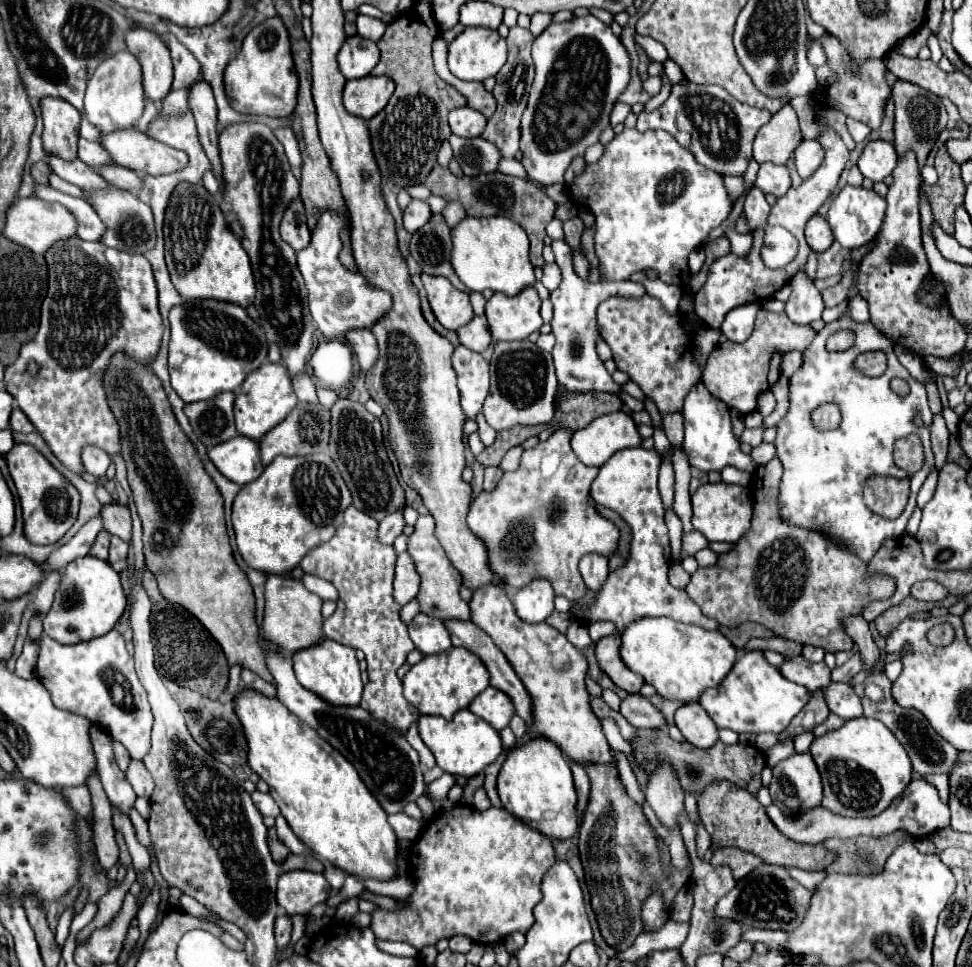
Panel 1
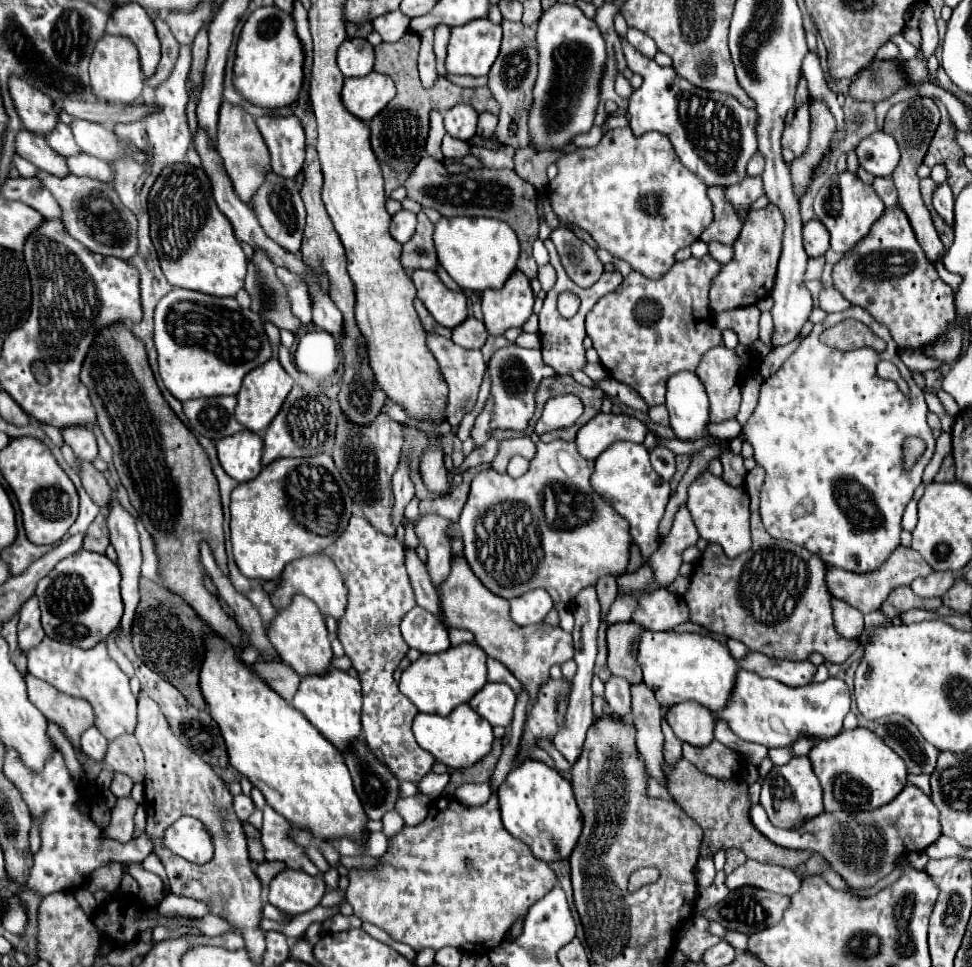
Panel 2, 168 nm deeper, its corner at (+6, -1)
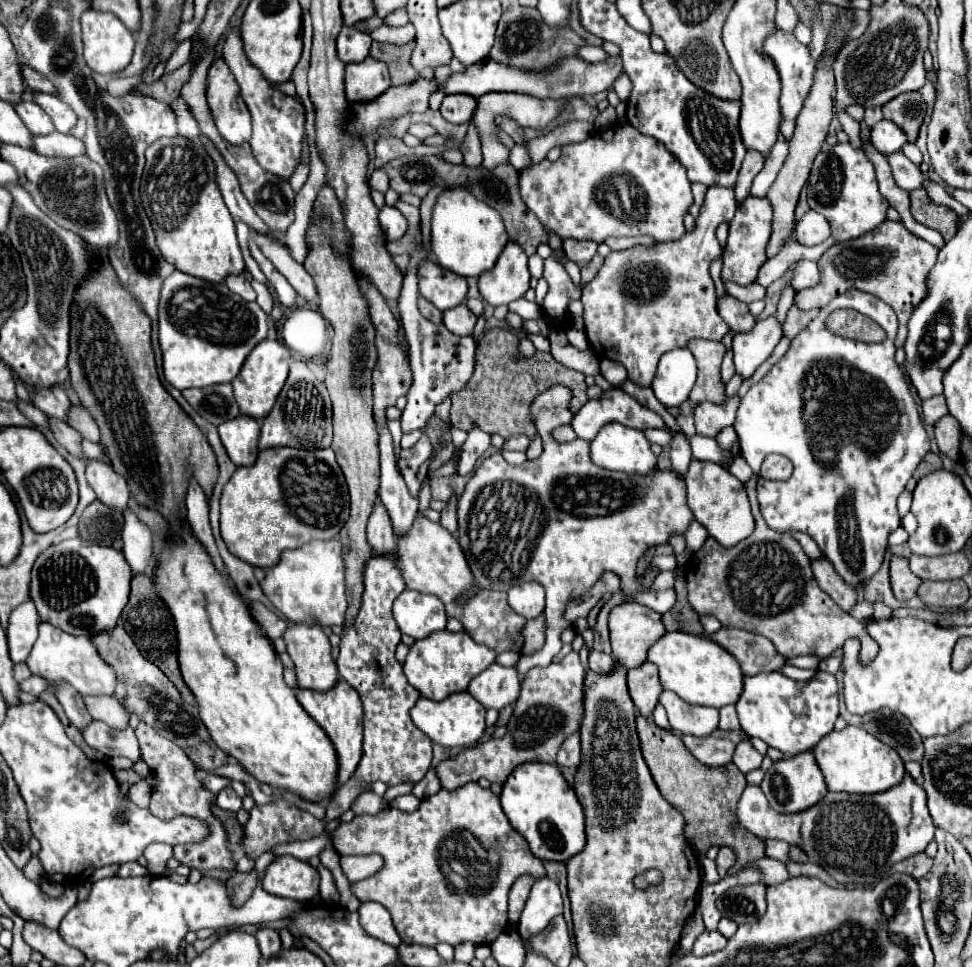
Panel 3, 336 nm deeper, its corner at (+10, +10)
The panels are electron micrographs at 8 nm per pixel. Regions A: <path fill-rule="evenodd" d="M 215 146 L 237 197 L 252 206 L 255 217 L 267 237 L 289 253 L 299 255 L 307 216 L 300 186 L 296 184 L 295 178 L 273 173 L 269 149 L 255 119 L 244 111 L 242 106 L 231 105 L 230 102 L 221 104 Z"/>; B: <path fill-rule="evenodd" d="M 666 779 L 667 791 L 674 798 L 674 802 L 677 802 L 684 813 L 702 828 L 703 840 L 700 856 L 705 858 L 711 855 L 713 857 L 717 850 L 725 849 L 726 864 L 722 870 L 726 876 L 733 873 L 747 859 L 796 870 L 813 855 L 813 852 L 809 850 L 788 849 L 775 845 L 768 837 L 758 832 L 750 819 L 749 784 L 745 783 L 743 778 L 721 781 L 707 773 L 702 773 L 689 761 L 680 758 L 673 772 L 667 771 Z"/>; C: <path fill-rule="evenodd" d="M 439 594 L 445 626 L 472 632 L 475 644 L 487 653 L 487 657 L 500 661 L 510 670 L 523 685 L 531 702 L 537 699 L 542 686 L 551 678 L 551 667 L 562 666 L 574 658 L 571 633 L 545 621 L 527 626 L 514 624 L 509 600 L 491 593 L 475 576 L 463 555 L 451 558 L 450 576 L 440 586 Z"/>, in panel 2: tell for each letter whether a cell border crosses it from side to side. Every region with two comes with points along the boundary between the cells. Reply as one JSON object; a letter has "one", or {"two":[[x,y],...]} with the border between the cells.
{"A":{"two":[[272,172],[265,177],[265,180],[257,188],[251,199],[252,205]]},"B":{"two":[[724,848],[738,848],[747,858]]},"C":"one"}

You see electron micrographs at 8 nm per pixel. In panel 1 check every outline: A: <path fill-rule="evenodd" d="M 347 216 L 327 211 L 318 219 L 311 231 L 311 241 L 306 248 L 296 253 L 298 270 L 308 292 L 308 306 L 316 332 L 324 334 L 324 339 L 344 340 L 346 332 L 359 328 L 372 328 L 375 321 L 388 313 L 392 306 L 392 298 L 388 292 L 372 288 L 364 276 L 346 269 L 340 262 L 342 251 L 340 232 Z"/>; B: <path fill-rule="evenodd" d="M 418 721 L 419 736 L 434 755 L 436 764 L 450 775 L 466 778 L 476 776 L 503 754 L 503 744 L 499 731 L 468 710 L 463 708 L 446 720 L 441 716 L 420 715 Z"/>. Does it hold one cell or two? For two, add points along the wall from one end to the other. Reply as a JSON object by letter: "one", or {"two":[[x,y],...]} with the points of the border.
{"A":"one","B":"one"}

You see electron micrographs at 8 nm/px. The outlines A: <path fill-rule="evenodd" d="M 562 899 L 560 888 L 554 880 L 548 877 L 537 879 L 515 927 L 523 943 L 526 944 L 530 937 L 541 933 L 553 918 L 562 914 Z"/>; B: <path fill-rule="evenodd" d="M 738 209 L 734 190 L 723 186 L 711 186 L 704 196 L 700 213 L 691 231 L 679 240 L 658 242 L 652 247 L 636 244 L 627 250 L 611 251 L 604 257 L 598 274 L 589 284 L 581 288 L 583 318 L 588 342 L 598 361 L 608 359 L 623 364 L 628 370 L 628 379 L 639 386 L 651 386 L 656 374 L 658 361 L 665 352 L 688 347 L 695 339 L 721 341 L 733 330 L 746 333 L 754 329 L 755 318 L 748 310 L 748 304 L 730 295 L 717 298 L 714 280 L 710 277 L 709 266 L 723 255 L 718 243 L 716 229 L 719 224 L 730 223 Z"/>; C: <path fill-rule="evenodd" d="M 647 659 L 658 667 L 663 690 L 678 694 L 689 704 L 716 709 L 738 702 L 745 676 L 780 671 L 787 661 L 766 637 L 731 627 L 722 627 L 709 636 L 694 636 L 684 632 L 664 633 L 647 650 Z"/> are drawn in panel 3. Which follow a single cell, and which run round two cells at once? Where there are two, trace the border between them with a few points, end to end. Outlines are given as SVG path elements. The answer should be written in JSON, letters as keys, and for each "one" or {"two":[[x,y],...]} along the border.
{"A":"one","B":{"two":[[717,298],[717,313],[731,329]]},"C":{"two":[[707,636],[725,649],[738,662],[741,671],[745,675]]}}

